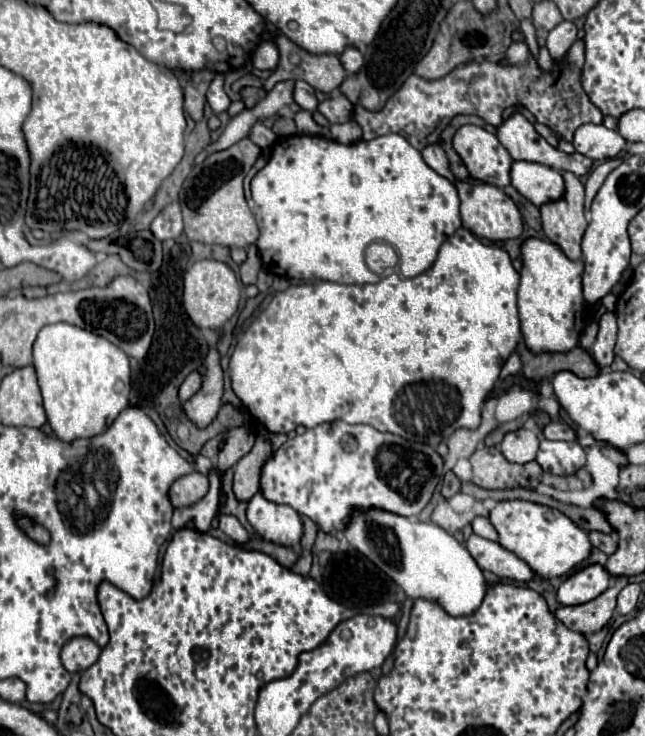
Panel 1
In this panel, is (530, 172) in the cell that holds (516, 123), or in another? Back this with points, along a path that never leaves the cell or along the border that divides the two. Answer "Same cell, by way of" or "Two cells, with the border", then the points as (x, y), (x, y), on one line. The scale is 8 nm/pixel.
Two cells, with the border (513, 160), (541, 163), (542, 165), (547, 165), (548, 167), (553, 167), (563, 172)

